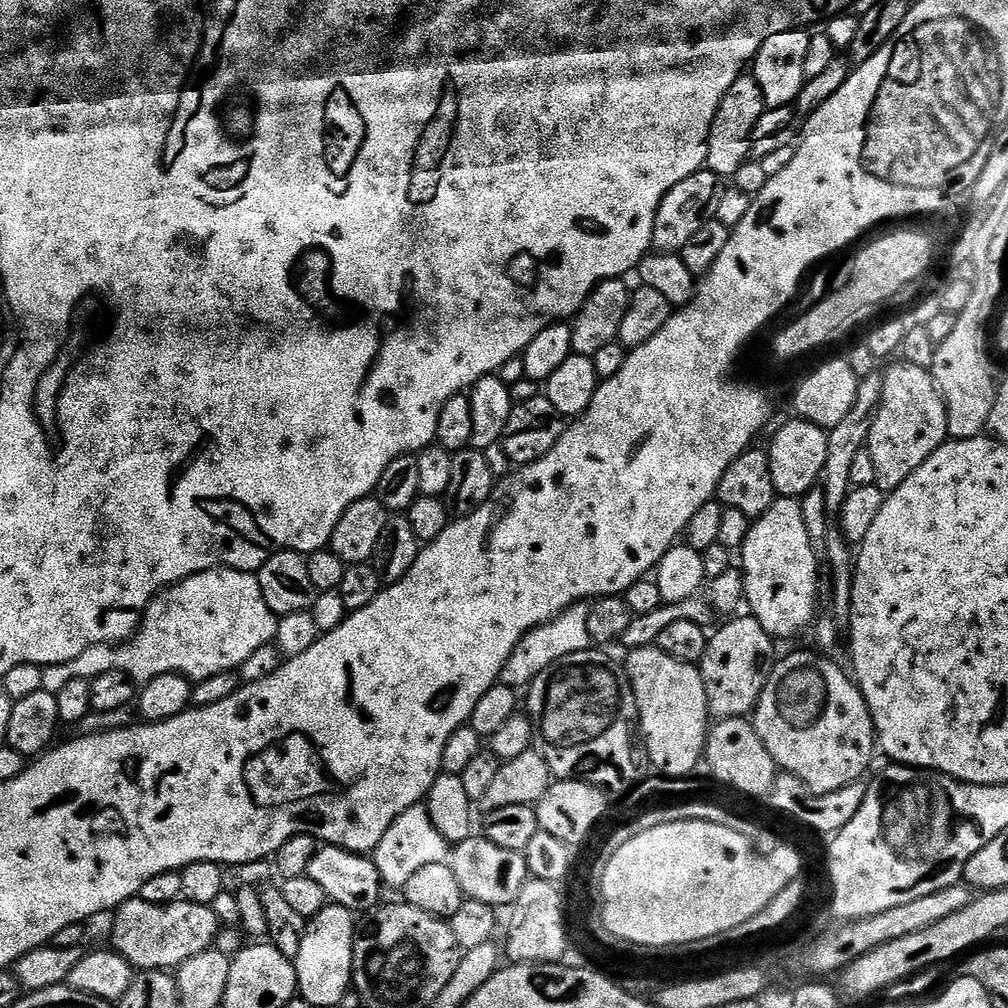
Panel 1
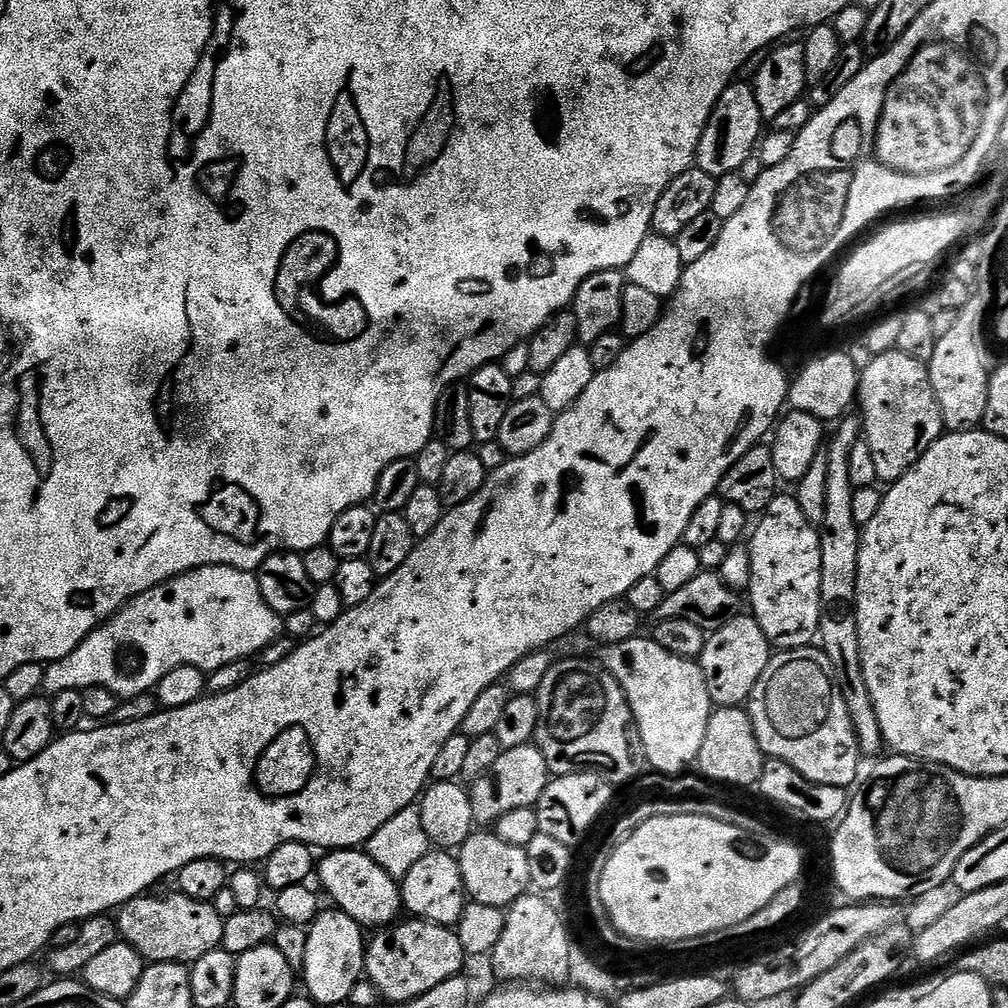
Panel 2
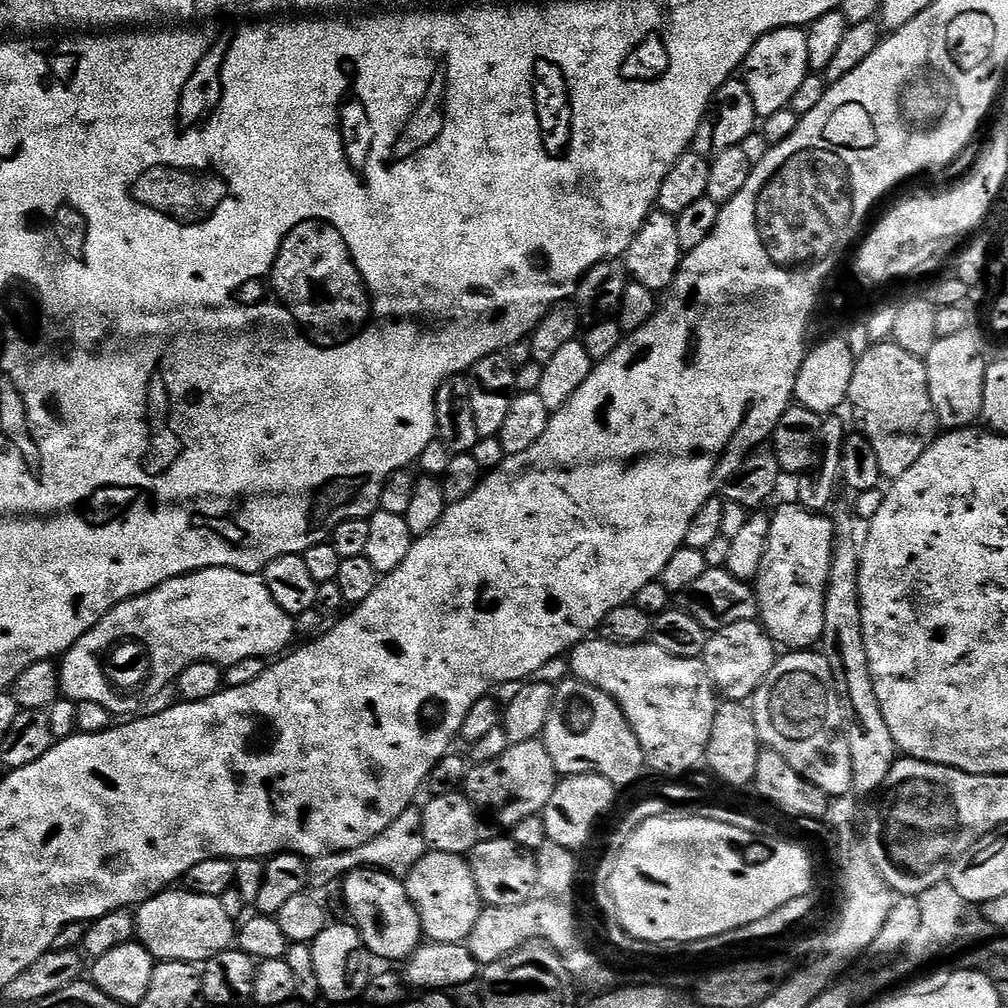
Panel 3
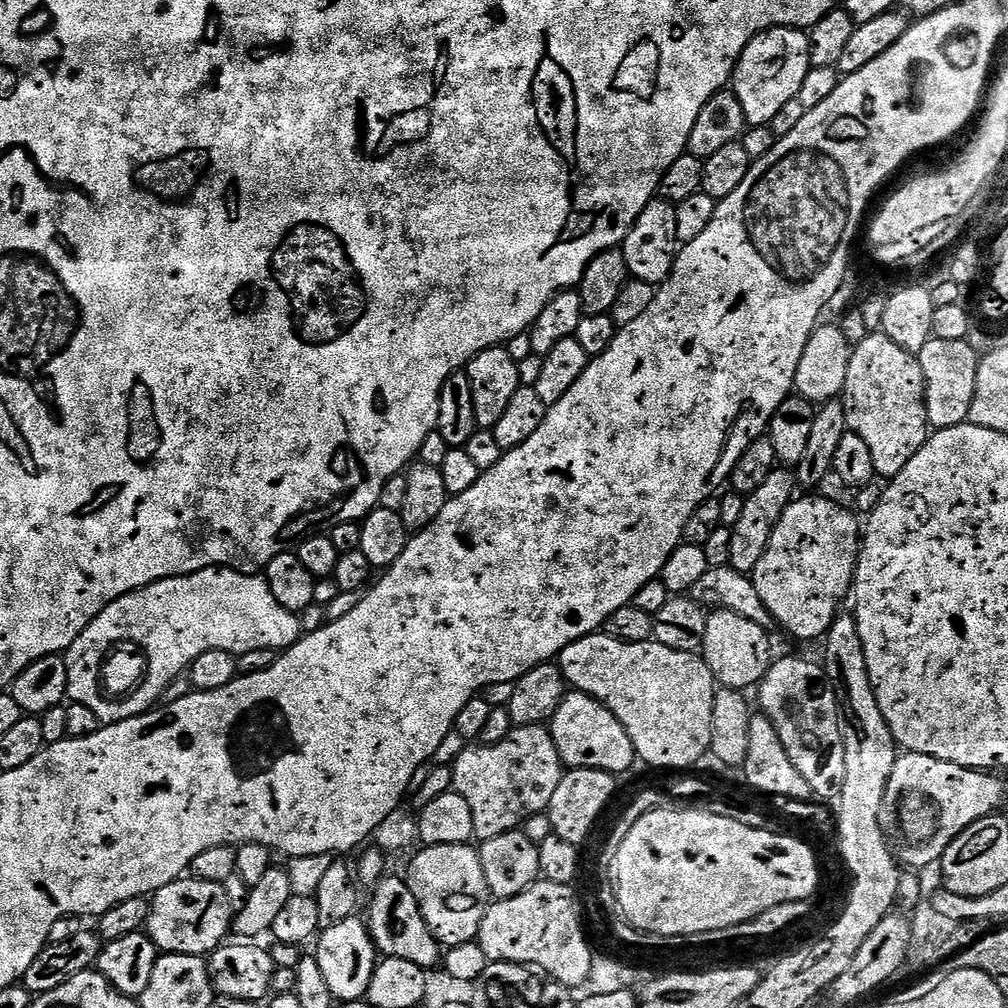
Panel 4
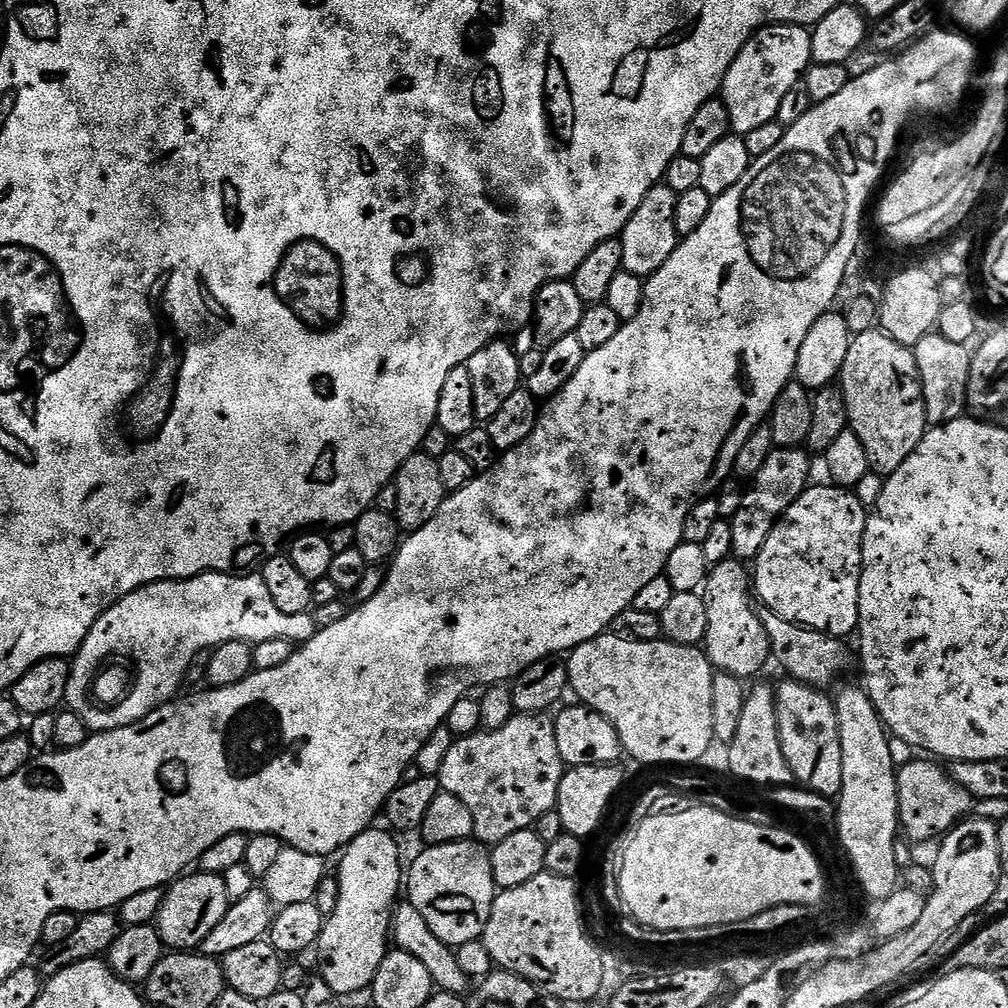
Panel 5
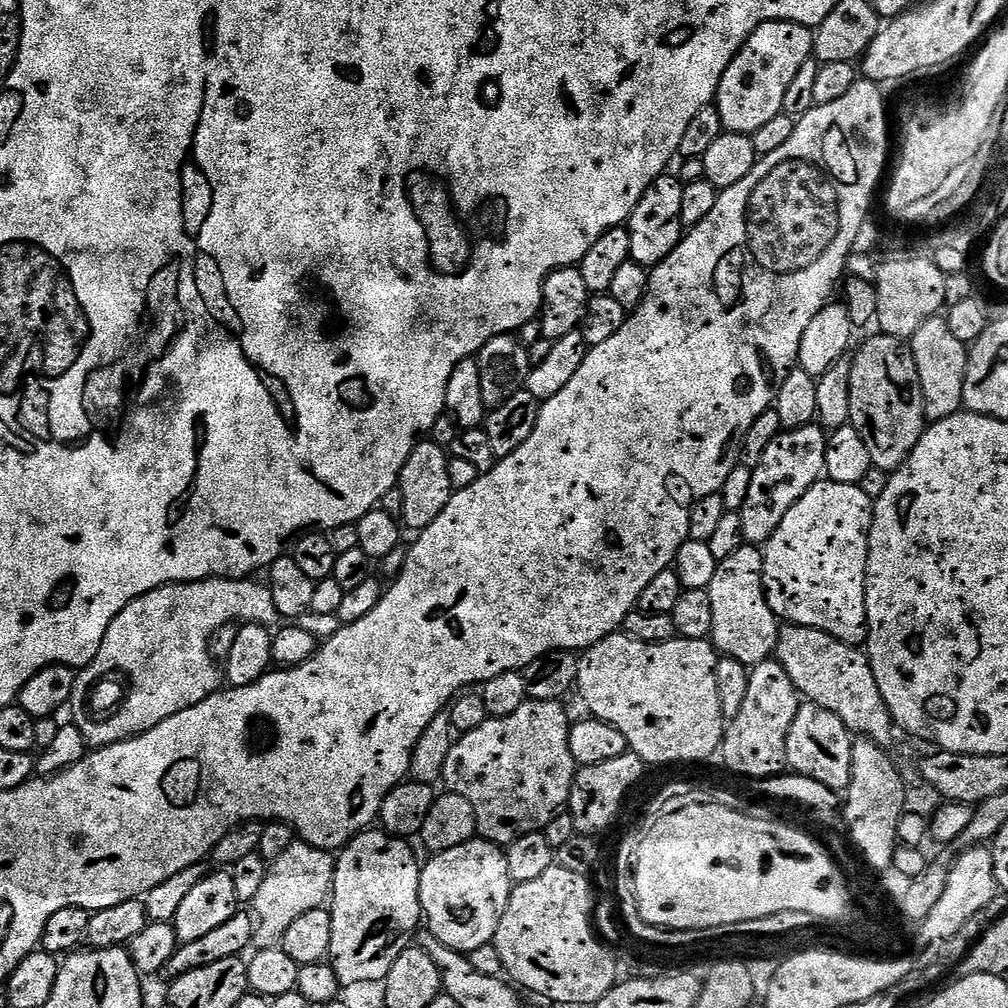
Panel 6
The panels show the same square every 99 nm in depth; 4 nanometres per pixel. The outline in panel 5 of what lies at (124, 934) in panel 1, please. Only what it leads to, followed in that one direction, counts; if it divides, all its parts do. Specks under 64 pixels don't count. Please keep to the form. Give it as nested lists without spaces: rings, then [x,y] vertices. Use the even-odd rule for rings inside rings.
[[[196,870],[172,881],[164,893],[164,900],[160,904],[160,913],[156,915],[154,927],[169,949],[196,950],[203,945],[210,930],[214,930],[214,926],[222,922],[229,907],[230,901],[223,875]]]

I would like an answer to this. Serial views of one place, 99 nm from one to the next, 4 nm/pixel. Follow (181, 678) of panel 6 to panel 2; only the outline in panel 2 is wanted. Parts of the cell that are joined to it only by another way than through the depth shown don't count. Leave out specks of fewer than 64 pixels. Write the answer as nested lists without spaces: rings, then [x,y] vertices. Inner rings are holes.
[[[211,564],[205,568],[196,568],[193,572],[185,572],[182,576],[175,576],[173,580],[159,584],[157,588],[128,601],[111,620],[106,620],[99,628],[95,628],[65,660],[57,660],[45,667],[43,691],[48,692],[49,697],[54,697],[66,690],[79,692],[86,688],[110,686],[110,691],[121,698],[151,693],[156,683],[178,666],[194,666],[211,674],[227,664],[255,657],[266,646],[273,644],[281,634],[282,617],[271,608],[266,598],[262,598],[257,573],[243,572],[228,564]],[[118,640],[136,644],[144,654],[142,674],[136,674],[130,682],[128,678],[124,678],[126,674],[120,674],[120,682],[124,682],[120,686],[116,676]]]

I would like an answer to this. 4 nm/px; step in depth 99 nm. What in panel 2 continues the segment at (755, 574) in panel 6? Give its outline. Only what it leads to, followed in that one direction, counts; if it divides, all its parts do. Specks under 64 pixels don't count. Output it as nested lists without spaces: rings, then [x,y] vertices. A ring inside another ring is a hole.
[[[739,614],[726,626],[711,633],[698,663],[706,678],[706,690],[710,690],[713,705],[716,708],[747,705],[754,686],[758,686],[758,678],[762,678],[773,655],[774,649],[768,643],[766,634],[762,634],[762,626],[758,626],[755,616],[751,614]]]

